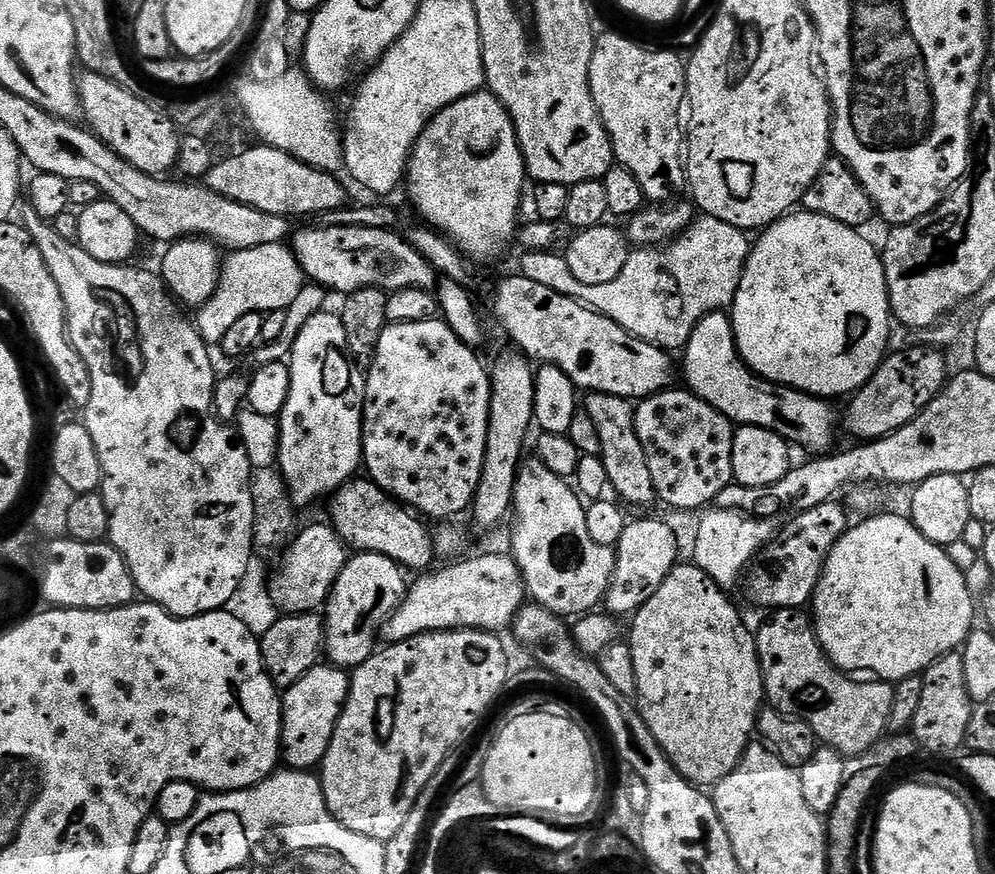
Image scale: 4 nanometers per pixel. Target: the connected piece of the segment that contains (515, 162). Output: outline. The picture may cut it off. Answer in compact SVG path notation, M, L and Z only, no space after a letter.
M481 90L450 102L422 130L418 142L408 160L406 188L414 207L420 211L425 225L451 240L469 261L492 260L504 244L508 244L518 232L516 219L520 216L520 199L525 199L524 151L516 137L516 127L504 104L493 92Z

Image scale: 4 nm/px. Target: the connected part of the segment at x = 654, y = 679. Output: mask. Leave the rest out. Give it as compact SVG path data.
M695 562L677 563L666 582L654 590L654 598L631 617L632 633L626 636L638 677L634 703L640 709L640 717L650 726L650 734L658 738L658 746L662 746L672 765L689 784L697 786L714 786L740 767L742 754L753 743L756 718L766 700L756 637L753 629L744 625L728 595Z

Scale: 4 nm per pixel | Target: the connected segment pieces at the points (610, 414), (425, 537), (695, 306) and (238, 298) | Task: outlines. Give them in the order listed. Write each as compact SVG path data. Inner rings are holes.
M590 392L583 397L582 408L593 420L594 426L597 427L598 442L600 443L599 457L606 466L611 491L617 492L615 495L625 505L655 505L657 499L654 490L654 478L650 478L650 466L646 466L646 454L642 450L642 442L638 442L636 409L633 401L623 400L617 396L602 394L601 392Z
M349 480L334 493L330 503L330 523L349 549L382 554L395 560L401 568L412 574L424 574L433 567L432 560L437 559L437 554L432 545L432 532L427 528L429 525L415 511L409 510L399 500L393 500L387 492L383 492L373 480Z
M712 216L699 217L689 225L687 231L673 241L661 246L644 246L633 249L627 258L617 278L601 285L589 286L579 282L566 265L563 255L549 250L547 252L522 253L518 262L518 272L532 282L541 283L542 286L555 290L558 294L566 294L582 304L595 309L603 316L618 322L628 333L642 338L651 344L658 345L668 352L683 349L696 329L698 321L712 312L729 309L732 305L741 284L741 276L744 273L745 262L751 252L749 236L743 229L732 226L730 223L714 219Z
M287 243L242 248L229 256L232 257L223 261L214 294L206 303L199 305L197 312L200 313L194 316L200 337L209 346L219 345L242 314L291 308L294 298L298 298L306 283L302 266Z

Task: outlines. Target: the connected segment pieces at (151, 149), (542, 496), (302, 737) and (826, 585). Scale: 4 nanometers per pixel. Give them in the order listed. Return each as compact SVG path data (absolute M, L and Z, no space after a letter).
M87 70L79 73L76 89L80 95L80 112L85 116L87 127L106 146L110 146L138 170L151 176L163 177L176 168L180 153L181 133L178 125L163 111L143 100L143 95L118 86L102 74Z
M538 458L525 459L521 463L520 470L516 474L516 489L512 495L512 503L514 505L514 517L516 521L512 524L512 549L510 555L519 566L520 572L524 575L524 586L527 595L531 597L535 603L542 605L546 610L550 610L556 616L565 618L579 618L585 614L591 613L595 604L599 605L603 601L604 595L608 593L608 587L612 581L614 574L614 566L616 565L615 548L607 548L606 546L598 546L598 542L594 542L594 538L590 538L588 527L586 526L586 504L578 495L575 487L567 479L561 478L558 474L554 474L554 470L547 468Z
M317 662L294 686L283 689L284 713L280 747L282 760L292 770L312 770L323 760L334 726L348 697L349 673L335 664Z
M881 514L879 516L869 516L861 519L860 524L853 523L846 534L830 550L830 554L824 563L824 569L820 575L818 586L812 595L810 605L810 615L812 625L816 627L816 636L820 644L824 647L824 652L832 664L838 662L838 669L843 664L854 666L854 674L864 674L864 666L876 666L882 670L882 674L888 672L900 672L900 680L905 680L911 676L919 676L930 667L935 660L947 652L954 652L963 649L966 638L971 634L974 625L978 620L978 608L972 605L972 592L968 589L968 580L964 577L964 572L947 556L945 549L939 544L930 542L923 536L911 522L907 515L892 516L893 514Z

